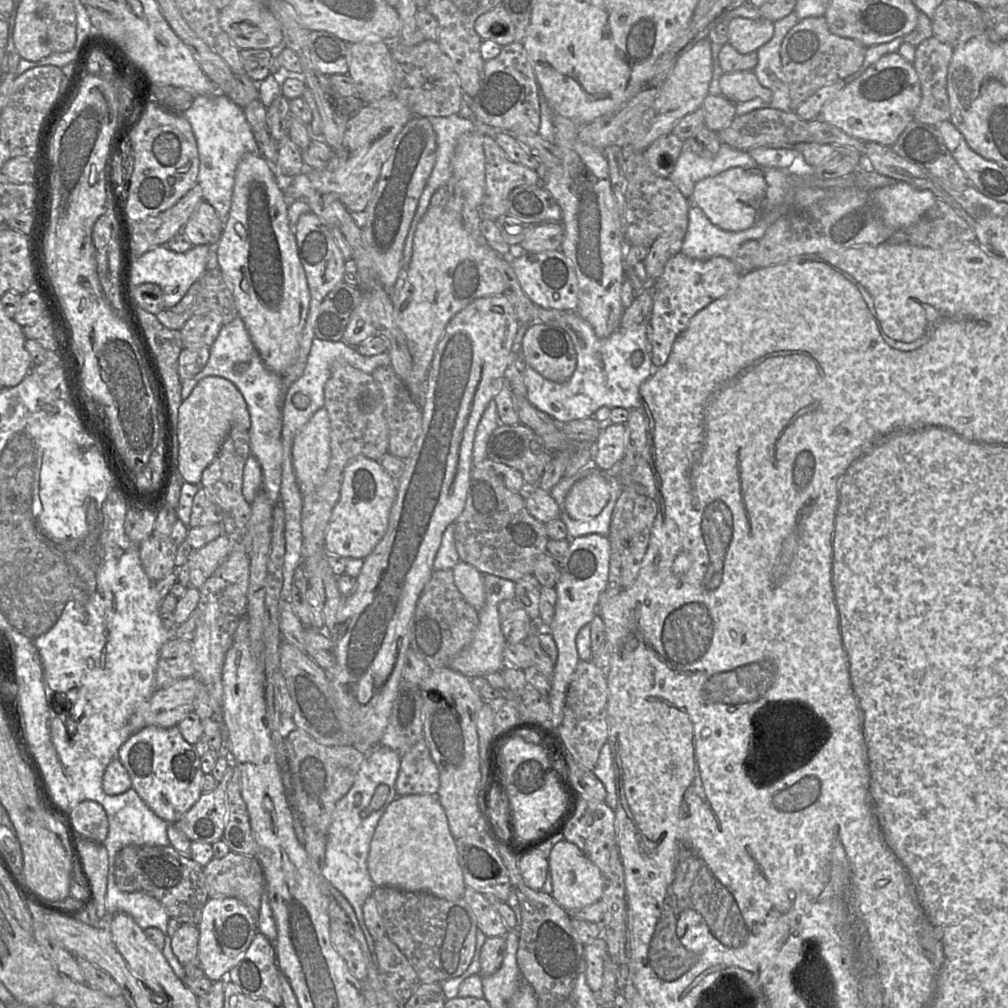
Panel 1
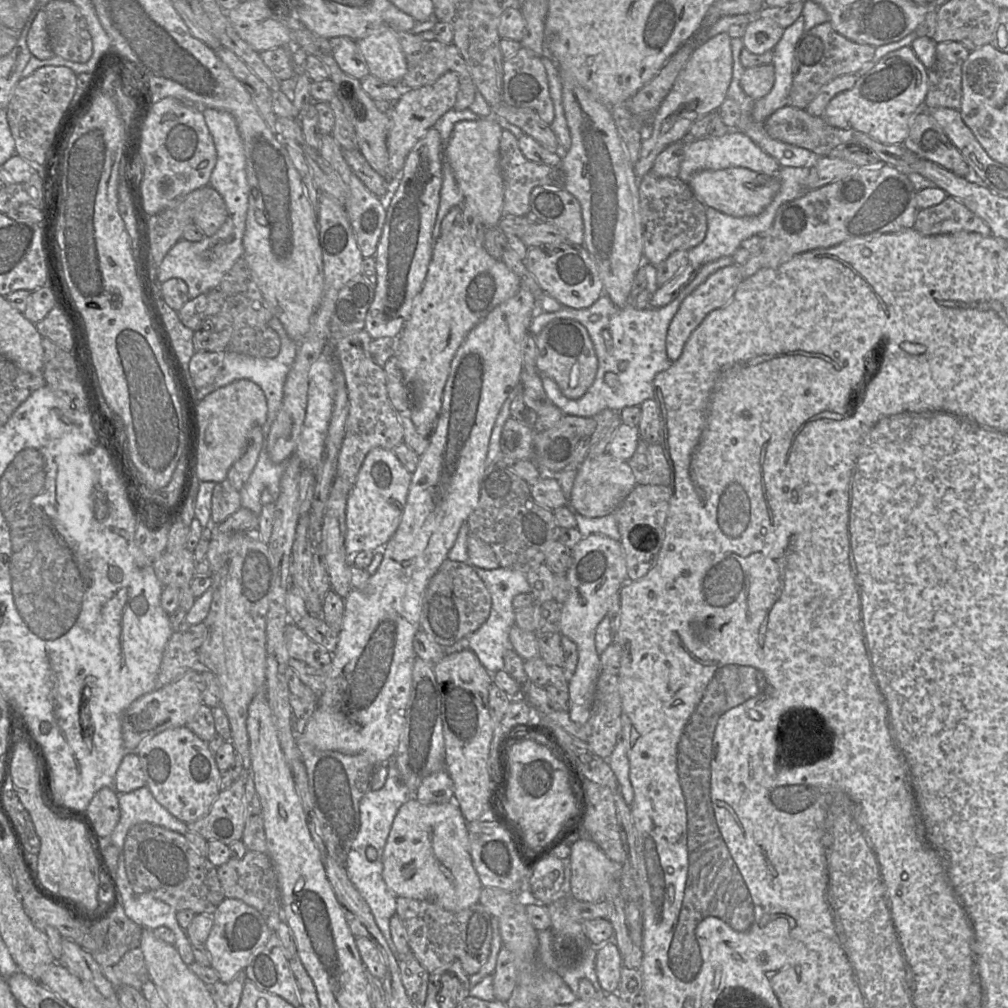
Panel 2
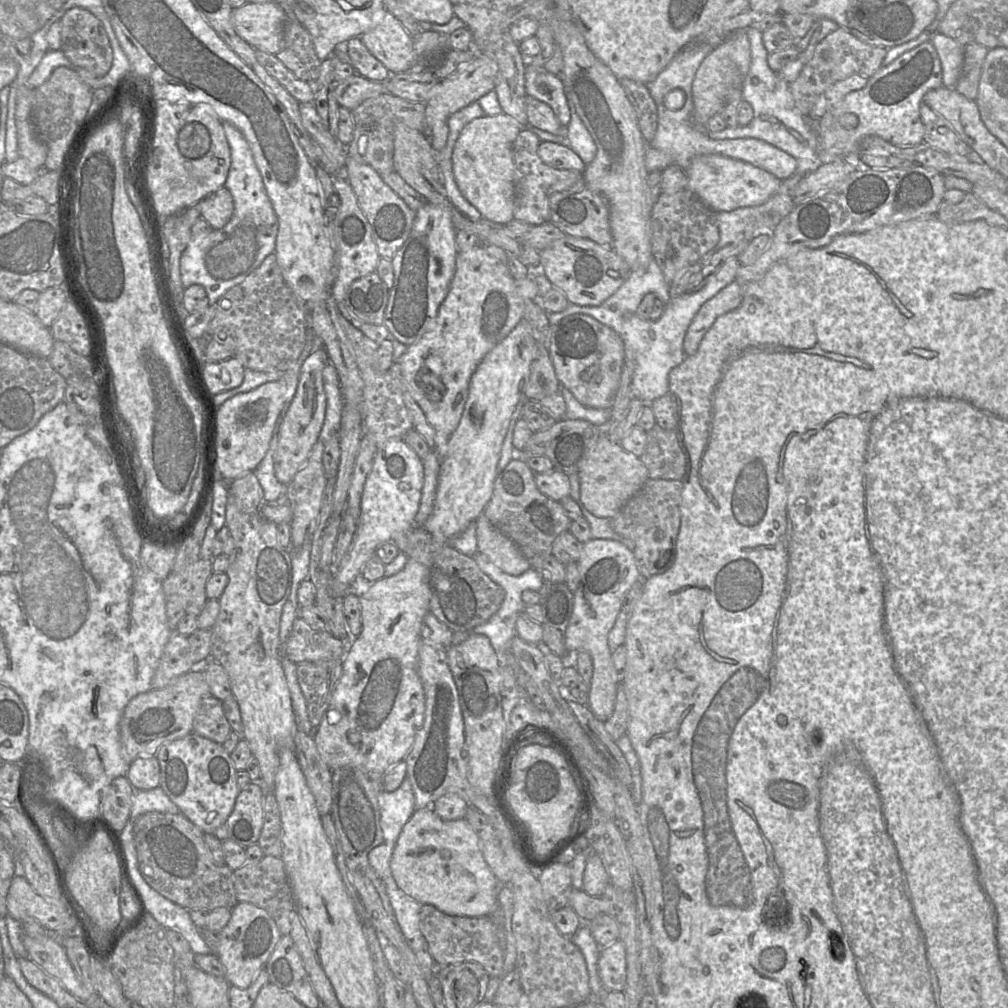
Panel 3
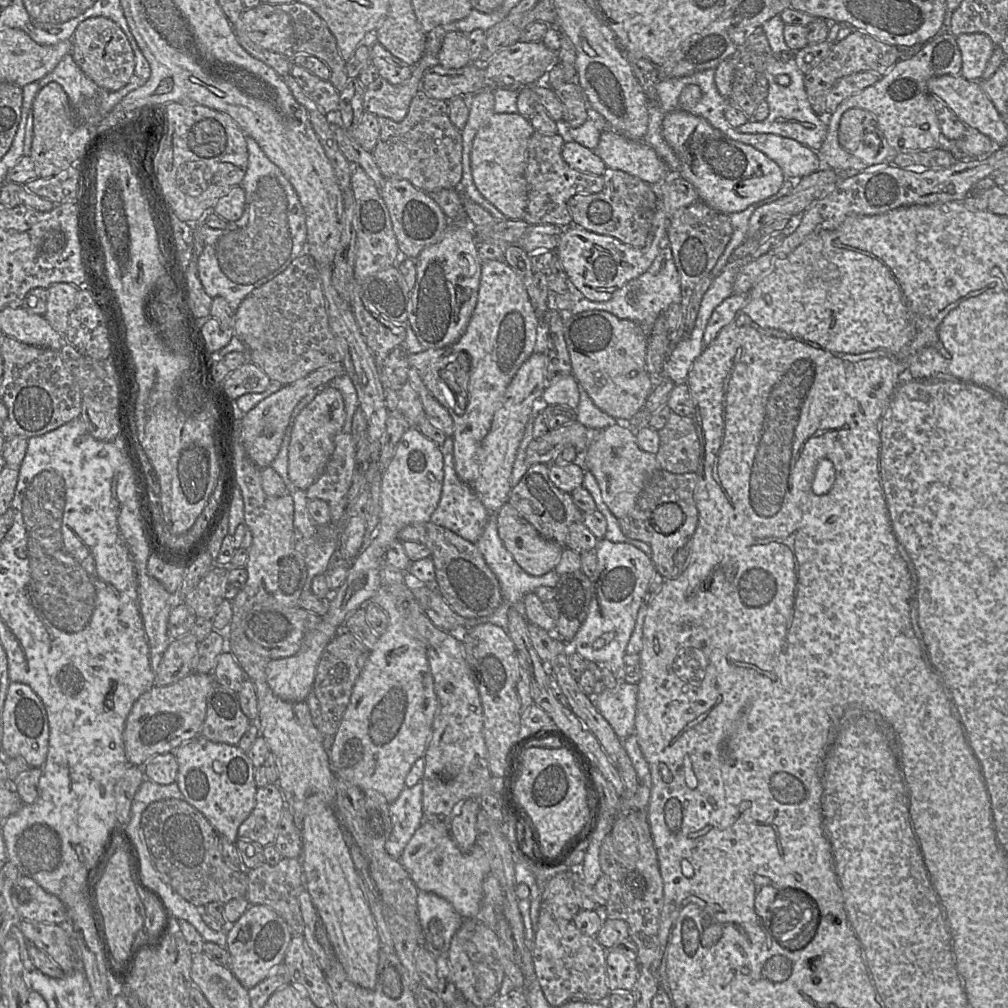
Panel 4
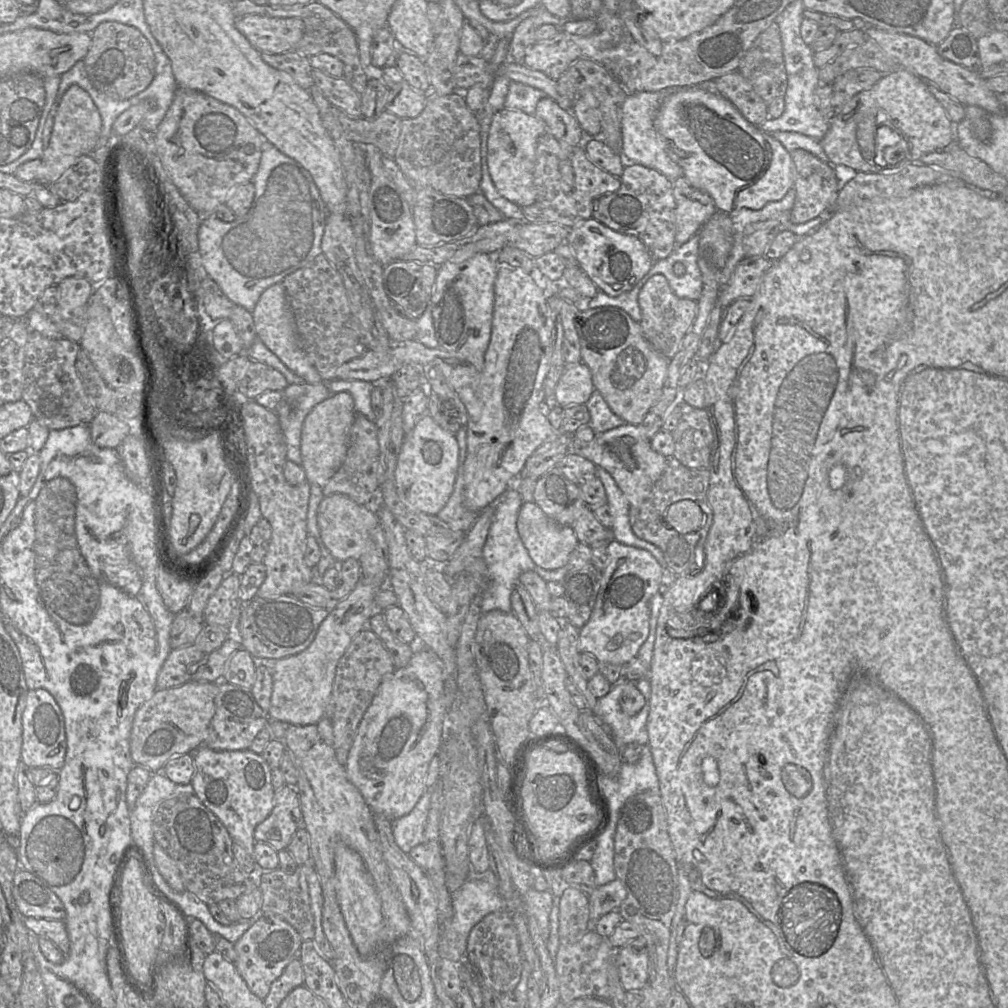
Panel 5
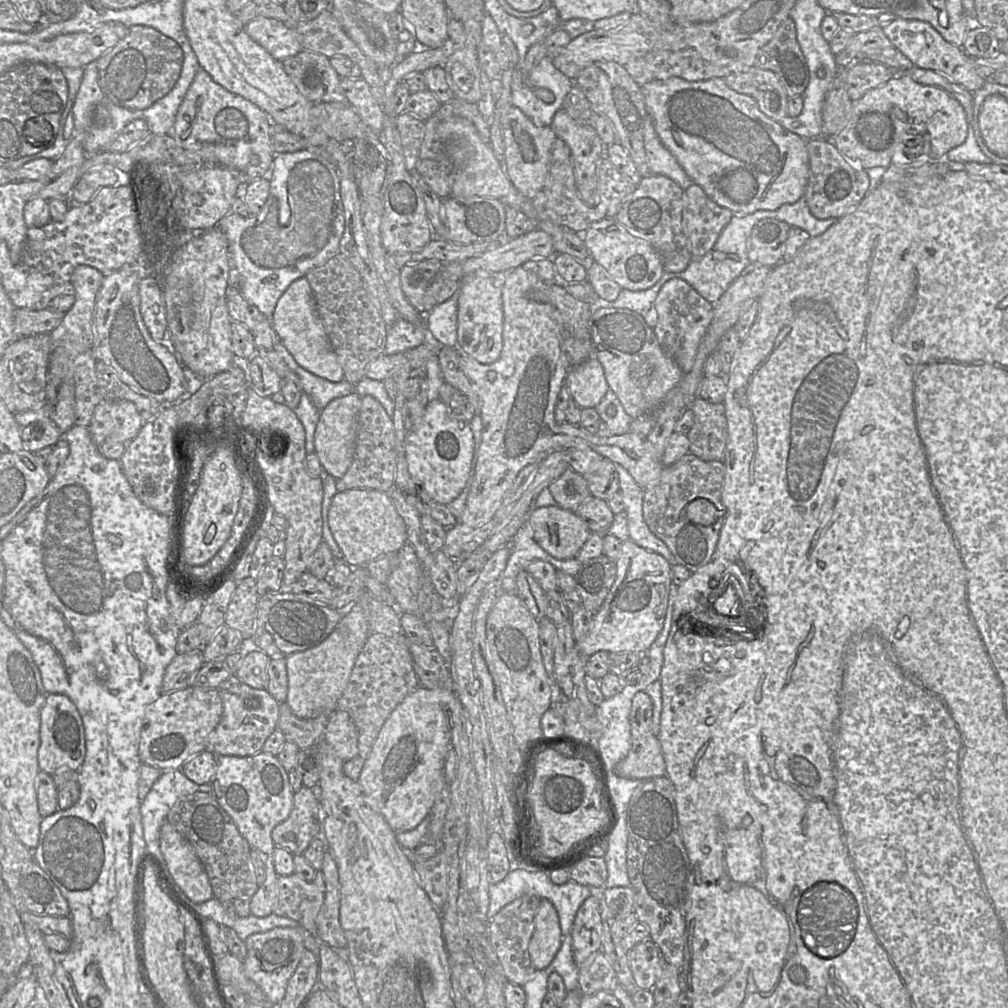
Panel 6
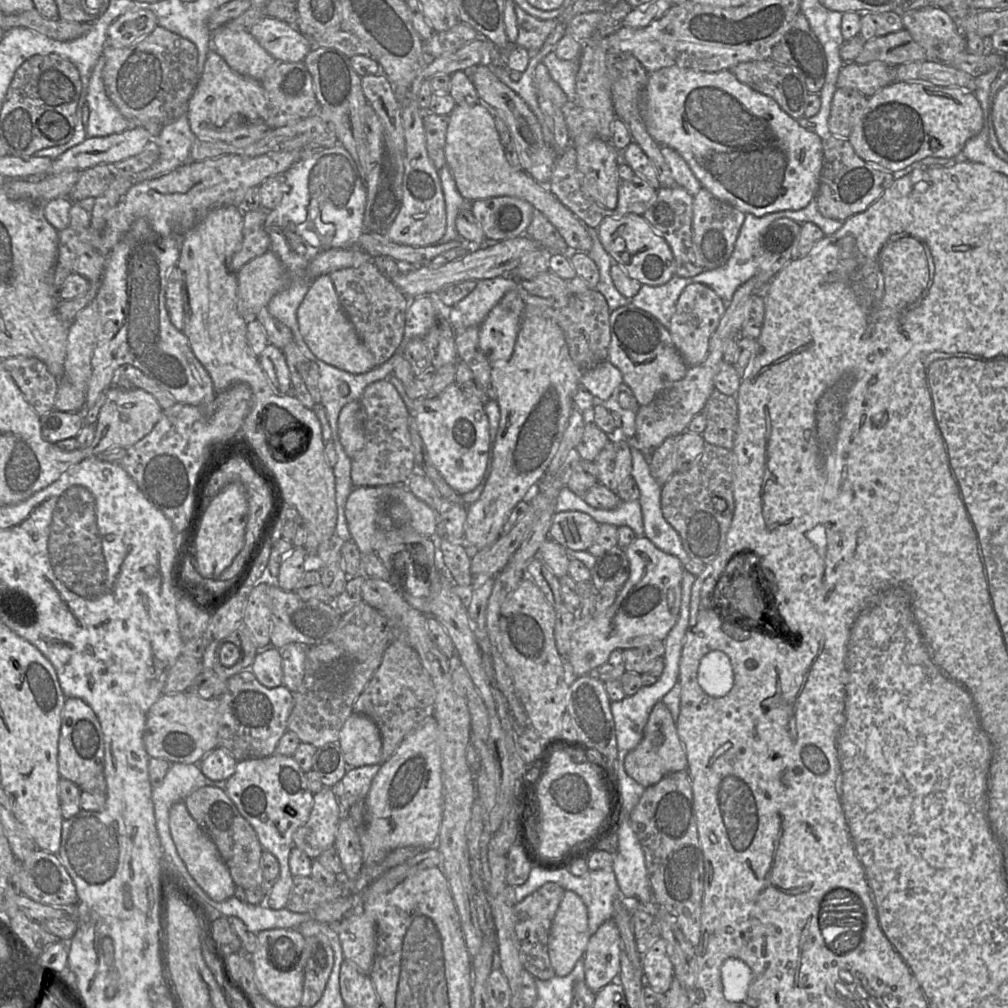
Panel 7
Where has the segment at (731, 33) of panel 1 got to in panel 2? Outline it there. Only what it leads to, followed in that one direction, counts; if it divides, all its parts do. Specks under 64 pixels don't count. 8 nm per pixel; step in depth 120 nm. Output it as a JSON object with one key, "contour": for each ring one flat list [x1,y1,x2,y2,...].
{"contour":[[757,18,748,23,742,36,743,46,752,54,772,51,781,39,784,28,771,19]]}

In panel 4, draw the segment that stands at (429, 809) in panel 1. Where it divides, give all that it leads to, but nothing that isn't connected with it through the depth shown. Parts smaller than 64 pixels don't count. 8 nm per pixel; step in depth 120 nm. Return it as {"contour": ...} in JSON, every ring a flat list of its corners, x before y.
{"contour":[[424,820,399,861,419,892,430,892,446,899,464,919,477,917,483,898,482,883,490,873,490,862,480,846,475,845,471,851,463,852,451,838,446,823]]}

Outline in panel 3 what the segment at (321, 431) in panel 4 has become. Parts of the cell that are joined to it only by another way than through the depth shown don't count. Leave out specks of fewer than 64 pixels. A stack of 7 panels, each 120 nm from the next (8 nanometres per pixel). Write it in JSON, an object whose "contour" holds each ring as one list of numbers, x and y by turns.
{"contour":[[318,343,300,366,299,382,294,397,281,419,277,448,274,453,274,471,277,479,287,485,303,466,318,442,326,412,326,394,323,370,329,363,325,350]]}

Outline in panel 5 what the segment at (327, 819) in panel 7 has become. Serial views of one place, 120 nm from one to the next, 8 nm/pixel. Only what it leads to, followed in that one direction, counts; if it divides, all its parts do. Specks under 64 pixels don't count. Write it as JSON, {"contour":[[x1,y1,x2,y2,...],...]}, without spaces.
{"contour":[[286,785,276,789,270,815,254,831,258,842,269,844,275,850,285,850,294,833,303,827,300,797,294,787]]}

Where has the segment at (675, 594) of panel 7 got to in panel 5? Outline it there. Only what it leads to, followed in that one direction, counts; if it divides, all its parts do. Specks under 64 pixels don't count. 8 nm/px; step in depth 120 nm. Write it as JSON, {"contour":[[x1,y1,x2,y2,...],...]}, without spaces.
{"contour":[[616,540,608,542,607,555,607,566,591,617,580,629,578,650,591,654,598,662,624,666,637,657,649,636,650,602,659,591,663,567,650,552]]}

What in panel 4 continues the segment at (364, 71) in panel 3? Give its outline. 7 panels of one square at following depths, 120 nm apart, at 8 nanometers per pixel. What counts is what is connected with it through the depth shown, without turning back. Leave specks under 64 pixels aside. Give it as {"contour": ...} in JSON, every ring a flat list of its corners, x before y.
{"contour":[[379,43,370,46,371,65,374,66,381,78,392,84,402,84,412,74,412,67,409,66]]}

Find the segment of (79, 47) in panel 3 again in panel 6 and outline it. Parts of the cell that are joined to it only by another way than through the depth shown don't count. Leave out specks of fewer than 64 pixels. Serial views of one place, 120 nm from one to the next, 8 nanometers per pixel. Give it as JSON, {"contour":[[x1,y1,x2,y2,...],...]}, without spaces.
{"contour":[[133,25,112,49,96,60,98,83,105,100,132,110,146,109,167,95,178,81,184,52,173,39,159,31]]}

